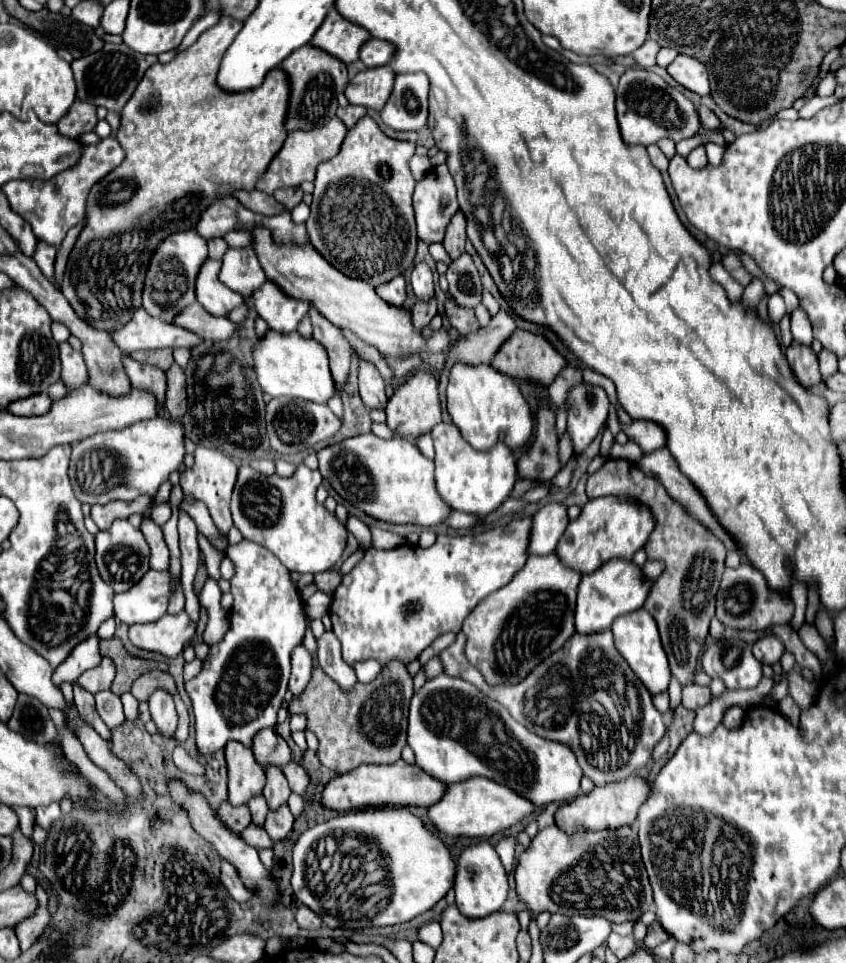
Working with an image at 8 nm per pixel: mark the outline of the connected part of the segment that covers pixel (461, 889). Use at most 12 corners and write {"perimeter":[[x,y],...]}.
{"perimeter":[[489,842],[457,860],[453,890],[469,918],[493,914],[509,882]]}

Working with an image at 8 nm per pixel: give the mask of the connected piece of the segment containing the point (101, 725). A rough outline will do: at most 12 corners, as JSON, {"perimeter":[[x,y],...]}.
{"perimeter":[[73,682],[73,700],[105,740],[111,738],[109,728],[95,710],[93,694]]}

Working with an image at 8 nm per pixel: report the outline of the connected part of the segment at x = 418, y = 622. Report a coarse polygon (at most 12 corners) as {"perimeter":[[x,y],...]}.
{"perimeter":[[531,518],[371,548],[329,610],[349,666],[413,662],[509,584]]}

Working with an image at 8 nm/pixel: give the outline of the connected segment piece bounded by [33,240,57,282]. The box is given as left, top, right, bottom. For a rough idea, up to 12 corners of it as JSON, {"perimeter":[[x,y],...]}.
{"perimeter":[[37,242],[33,260],[53,282],[57,248]]}

